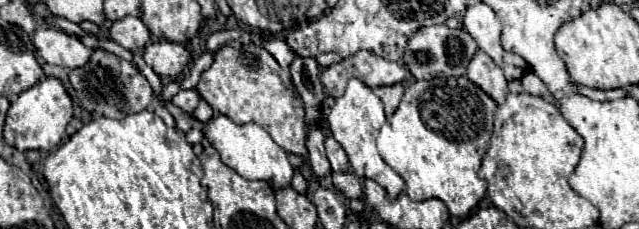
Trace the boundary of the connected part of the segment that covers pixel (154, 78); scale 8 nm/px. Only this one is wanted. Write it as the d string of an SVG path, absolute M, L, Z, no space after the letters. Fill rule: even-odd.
M132 52L132 57L140 73L148 80L154 93L158 95L163 88L160 77L145 63L140 53Z

